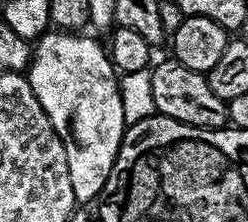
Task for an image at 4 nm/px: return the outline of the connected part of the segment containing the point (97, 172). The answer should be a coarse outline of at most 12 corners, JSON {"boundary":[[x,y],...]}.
{"boundary":[[44,34],[25,74],[79,204],[102,195],[125,129],[110,53]]}

